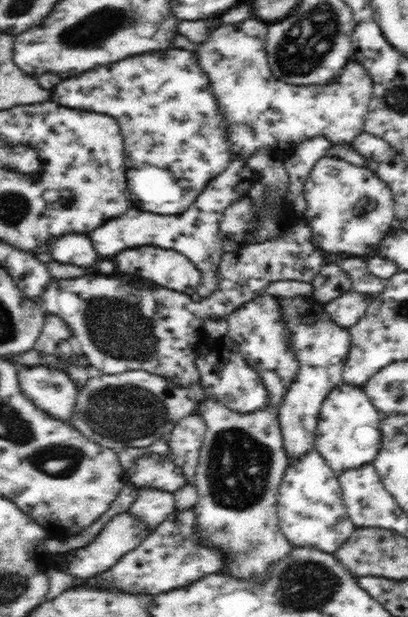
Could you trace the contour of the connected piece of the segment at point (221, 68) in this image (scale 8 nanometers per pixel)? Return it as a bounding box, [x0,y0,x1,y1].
[194,17,373,161]

